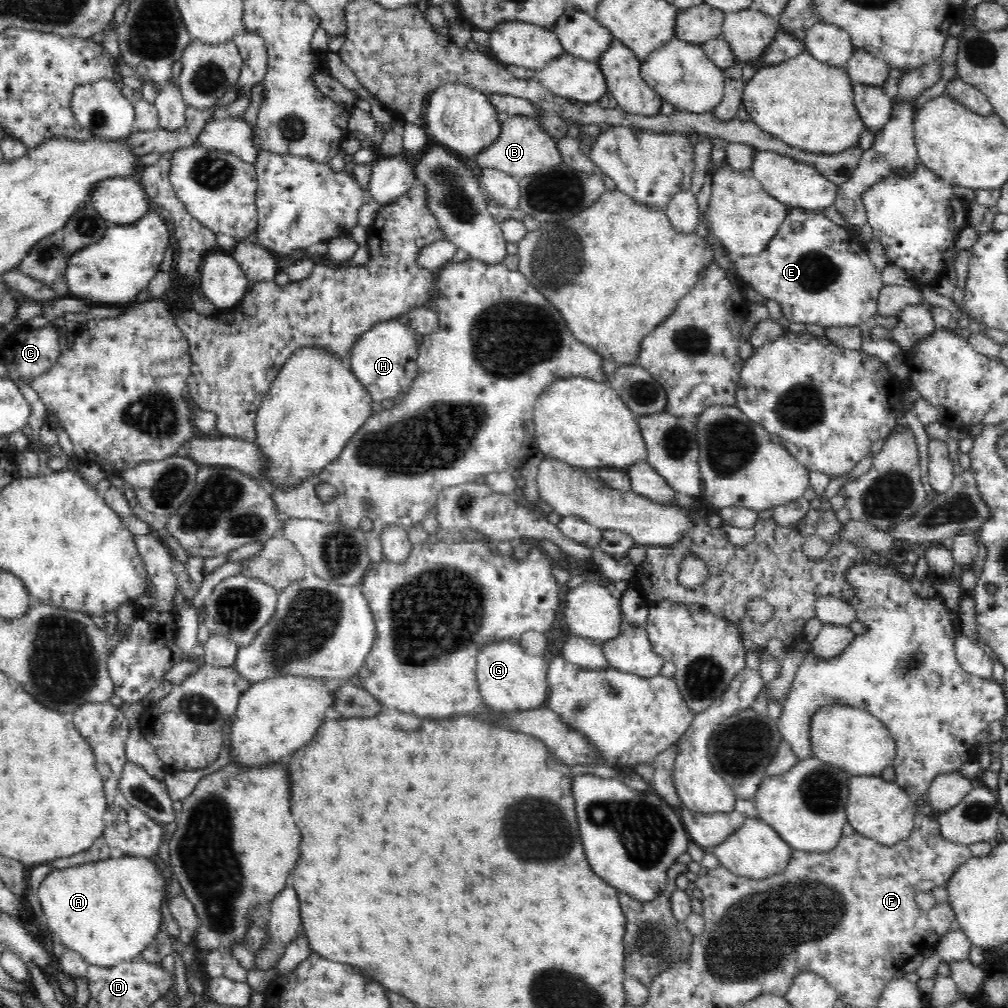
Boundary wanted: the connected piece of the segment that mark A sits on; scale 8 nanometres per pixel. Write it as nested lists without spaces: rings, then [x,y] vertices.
[[[112,850],[110,856],[104,856],[104,860],[48,872],[48,876],[40,880],[37,892],[40,908],[46,916],[47,931],[67,949],[77,952],[88,963],[96,966],[113,967],[123,960],[141,957],[141,952],[148,948],[159,929],[163,928],[165,881],[160,864],[156,864],[154,857],[126,856]]]

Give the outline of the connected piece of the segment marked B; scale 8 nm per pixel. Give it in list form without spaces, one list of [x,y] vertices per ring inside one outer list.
[[[512,115],[501,122],[500,136],[494,144],[487,146],[472,162],[478,171],[492,168],[520,180],[543,169],[556,166],[563,160],[557,149],[556,139],[543,129],[536,117]]]

